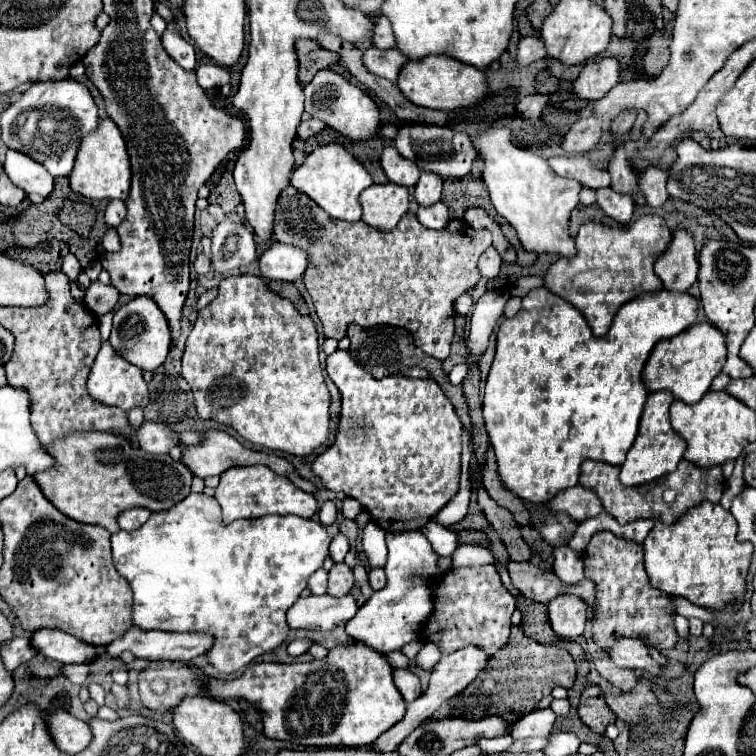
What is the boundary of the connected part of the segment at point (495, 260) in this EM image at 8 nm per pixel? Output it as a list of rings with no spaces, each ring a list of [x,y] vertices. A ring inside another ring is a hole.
[[[489,247],[489,249],[483,251],[483,255],[479,257],[477,267],[479,267],[479,273],[481,273],[483,277],[491,279],[491,277],[497,277],[501,263],[503,263],[503,261],[501,261],[501,255],[497,253],[497,249]]]

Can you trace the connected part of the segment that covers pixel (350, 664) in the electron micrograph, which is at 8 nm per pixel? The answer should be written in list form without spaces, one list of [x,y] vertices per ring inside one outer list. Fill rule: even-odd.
[[[355,643],[351,647],[337,645],[325,659],[311,663],[251,663],[239,679],[219,681],[211,677],[209,689],[215,699],[243,697],[253,703],[261,711],[265,735],[269,739],[291,741],[305,747],[369,747],[381,733],[401,721],[407,707],[393,683],[393,669],[387,663],[385,655],[361,643]]]

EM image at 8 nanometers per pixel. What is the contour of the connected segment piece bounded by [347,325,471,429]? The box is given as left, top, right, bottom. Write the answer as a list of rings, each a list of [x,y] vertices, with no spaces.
[[[349,325],[347,329],[347,337],[351,339],[351,357],[357,361],[357,365],[361,365],[363,369],[367,369],[375,379],[383,379],[385,375],[393,375],[393,373],[399,373],[401,367],[407,367],[407,365],[421,365],[425,367],[433,377],[435,381],[441,385],[441,389],[445,391],[445,395],[451,399],[461,423],[465,427],[471,429],[471,419],[469,419],[469,413],[467,413],[467,401],[465,401],[465,395],[463,395],[463,389],[461,385],[453,387],[447,373],[443,371],[443,363],[425,355],[421,349],[417,349],[413,345],[413,337],[405,331],[405,329],[397,329],[397,327],[385,327],[385,325],[379,325],[379,327],[359,327],[359,325]]]

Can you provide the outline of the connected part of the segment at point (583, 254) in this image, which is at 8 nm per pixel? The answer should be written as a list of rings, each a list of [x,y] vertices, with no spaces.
[[[643,215],[641,219],[637,219],[633,225],[625,227],[625,229],[605,227],[599,223],[585,223],[579,227],[575,243],[577,243],[577,255],[571,259],[557,259],[545,273],[543,287],[547,287],[551,293],[563,297],[571,305],[575,305],[585,315],[595,337],[603,337],[609,331],[611,321],[621,305],[639,297],[641,293],[655,293],[655,291],[663,289],[661,279],[653,271],[653,263],[659,259],[659,255],[663,255],[663,251],[667,251],[667,247],[671,243],[671,231],[667,229],[667,223],[661,217]]]

